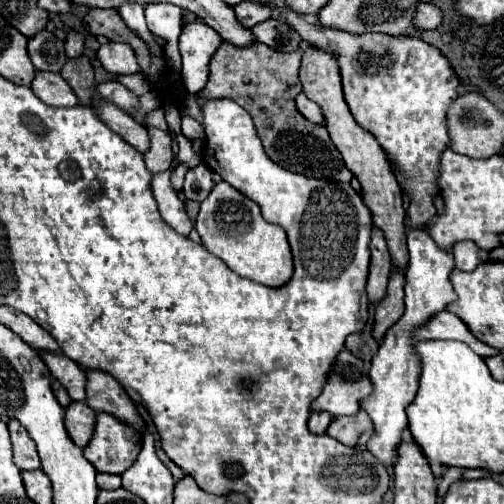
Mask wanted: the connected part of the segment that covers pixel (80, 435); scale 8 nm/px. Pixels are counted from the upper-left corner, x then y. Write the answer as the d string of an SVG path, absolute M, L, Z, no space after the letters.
M73 402L67 408L65 428L67 428L71 440L77 442L77 446L85 448L89 444L93 430L95 430L95 420L97 420L97 412L91 410L85 402Z

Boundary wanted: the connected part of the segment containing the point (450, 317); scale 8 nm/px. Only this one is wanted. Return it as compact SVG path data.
M441 312L441 314L435 314L433 320L429 320L423 328L419 328L415 332L415 338L417 340L437 340L437 338L445 338L445 340L461 340L465 342L467 346L471 346L471 350L475 354L479 354L481 358L489 358L489 356L495 356L499 354L499 350L487 346L485 342L477 340L471 330L465 326L465 322L455 316L455 314L449 314L449 312Z

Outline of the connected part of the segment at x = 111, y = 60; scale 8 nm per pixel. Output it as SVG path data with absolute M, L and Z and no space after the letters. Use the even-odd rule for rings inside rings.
M109 42L97 50L97 58L103 64L103 68L111 74L135 74L139 72L135 52L129 44L121 42Z

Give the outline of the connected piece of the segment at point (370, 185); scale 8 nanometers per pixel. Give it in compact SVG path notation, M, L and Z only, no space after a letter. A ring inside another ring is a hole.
M305 46L299 78L301 78L301 84L305 88L305 96L323 108L325 126L331 134L331 140L335 142L337 150L341 152L345 166L359 180L361 190L363 190L363 200L373 214L373 224L383 232L383 236L387 240L393 266L399 270L405 270L407 262L409 262L409 252L407 252L405 208L403 208L403 200L401 200L401 186L399 186L399 182L395 182L395 172L387 160L385 150L379 146L375 136L371 136L365 128L361 128L355 122L355 118L351 116L347 102L343 98L341 74L339 74L339 64L337 64L335 56L327 50L317 48L317 46Z

